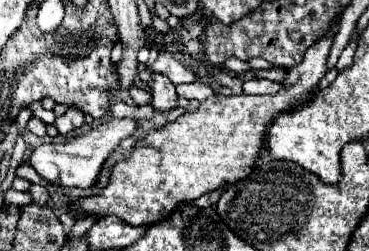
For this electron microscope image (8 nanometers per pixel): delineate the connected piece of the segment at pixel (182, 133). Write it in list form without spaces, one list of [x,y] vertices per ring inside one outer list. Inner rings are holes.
[[[339,24],[331,28],[327,38],[321,38],[299,66],[287,70],[283,80],[283,92],[275,96],[221,96],[213,94],[199,104],[197,110],[179,116],[175,122],[165,124],[161,130],[151,130],[131,152],[129,160],[115,164],[111,182],[101,194],[81,198],[73,204],[73,210],[81,214],[109,216],[115,214],[131,226],[151,226],[165,220],[175,206],[187,200],[201,198],[213,190],[225,190],[237,180],[251,174],[261,152],[265,150],[267,128],[275,116],[295,110],[313,98],[319,80],[325,76],[325,60],[337,34]]]

